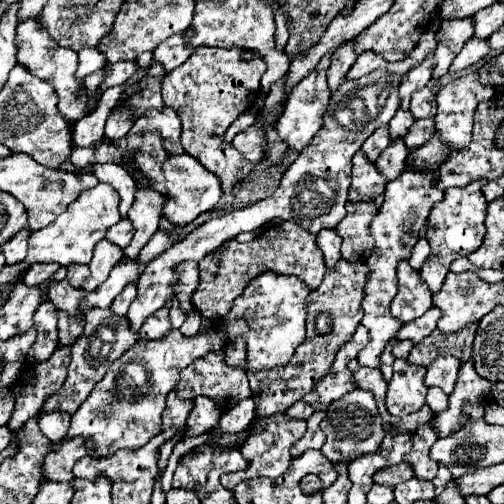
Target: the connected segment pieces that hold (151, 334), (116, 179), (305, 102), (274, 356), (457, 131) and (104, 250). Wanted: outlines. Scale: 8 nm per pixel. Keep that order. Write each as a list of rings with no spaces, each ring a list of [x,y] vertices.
[[[168,301],[156,315],[148,317],[140,329],[140,335],[146,337],[146,339],[160,339],[166,331],[172,329],[170,325],[170,319],[168,319],[168,311],[170,311],[170,305],[172,301]]]
[[[94,165],[94,175],[102,183],[108,183],[118,191],[120,198],[119,212],[124,217],[134,203],[136,185],[132,183],[132,177],[128,177],[128,173],[122,167],[106,167],[106,165]]]
[[[326,53],[320,59],[320,65],[316,65],[314,71],[308,73],[308,77],[304,77],[290,93],[288,97],[288,105],[284,115],[278,121],[278,133],[282,141],[288,141],[292,151],[302,151],[304,145],[308,145],[308,141],[314,137],[314,133],[322,127],[322,115],[328,107],[330,101],[330,93],[328,93],[328,85],[326,85],[326,71],[330,67],[330,57],[332,53]]]
[[[262,273],[256,277],[244,293],[234,301],[232,311],[222,319],[228,339],[242,335],[248,345],[248,369],[252,373],[274,369],[276,365],[288,365],[296,347],[306,335],[306,299],[308,285],[298,277],[284,277],[276,273]]]
[[[468,73],[464,77],[458,77],[450,83],[446,83],[438,95],[436,95],[436,103],[438,103],[438,113],[434,117],[436,121],[436,131],[442,135],[442,141],[446,147],[450,147],[452,151],[460,151],[464,147],[468,147],[468,141],[472,139],[472,117],[476,111],[476,105],[480,101],[488,101],[496,95],[496,89],[492,85],[482,85],[478,79],[478,73]]]
[[[106,239],[100,241],[100,245],[96,245],[94,249],[94,257],[90,261],[90,277],[82,283],[84,291],[94,291],[100,283],[104,283],[108,279],[108,273],[112,271],[112,267],[122,259],[122,249],[108,243]]]

